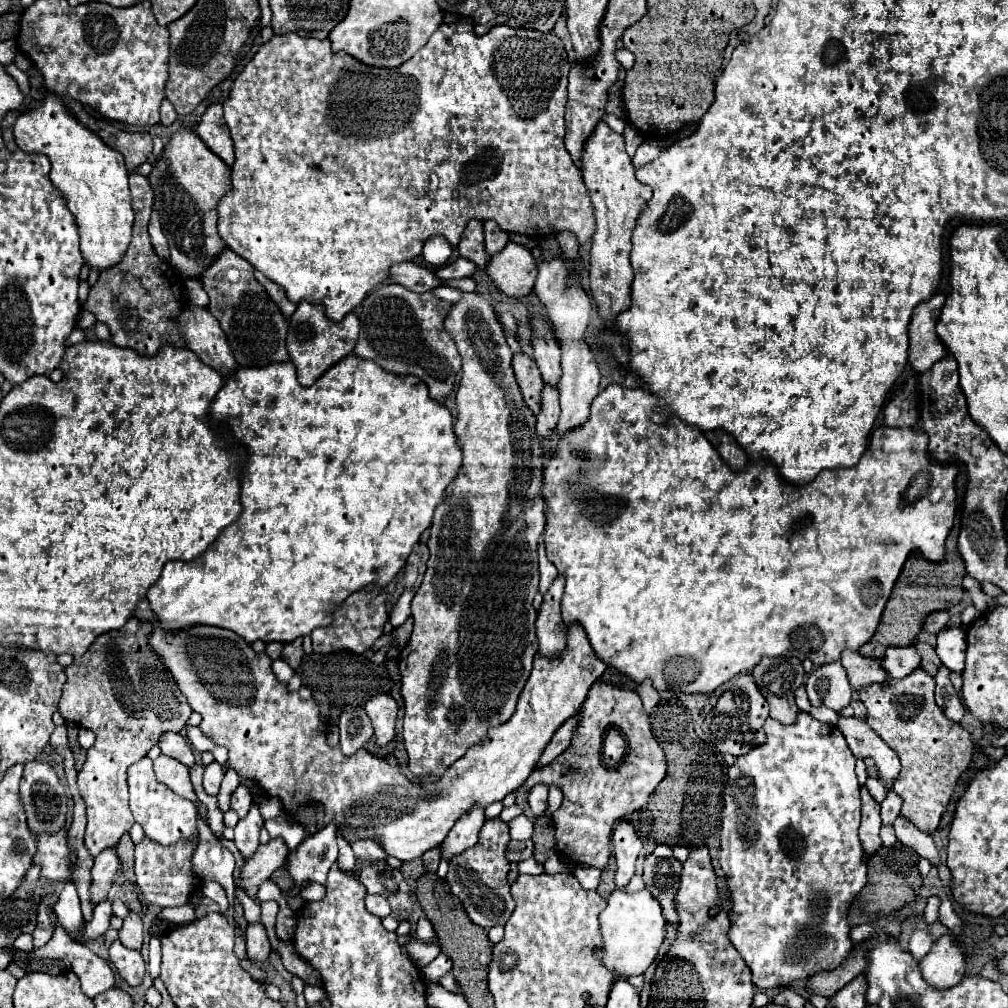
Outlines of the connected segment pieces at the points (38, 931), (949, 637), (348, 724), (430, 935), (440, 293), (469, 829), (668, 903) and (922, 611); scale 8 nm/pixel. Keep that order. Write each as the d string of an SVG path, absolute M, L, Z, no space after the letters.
M40 903L40 905L38 905L38 925L36 925L34 933L32 933L32 937L34 937L34 947L46 945L46 943L50 941L52 933L54 933L54 925L52 925L52 921L50 921L48 905L46 905L46 903Z
M948 627L938 633L936 655L950 671L964 671L966 631L962 627Z
M352 707L340 715L340 747L344 755L354 755L364 743L372 739L372 723L364 707Z
M422 917L422 919L418 921L416 935L418 935L418 939L422 939L423 941L430 941L436 937L436 933L434 933L434 929L432 929L432 925L428 923L426 917Z
M442 285L442 287L434 289L434 295L436 295L436 297L440 297L440 299L444 299L444 301L458 303L458 301L460 301L460 295L462 295L462 291L460 291L460 289L452 289L452 287L446 287L446 285Z
M472 809L470 815L466 813L450 831L450 835L442 841L440 851L442 851L442 859L450 861L452 857L460 855L462 851L474 847L478 843L478 833L482 823L486 821L484 817L484 809Z
M658 845L654 853L644 859L644 881L646 889L658 899L668 923L678 923L678 913L674 907L674 895L678 893L678 883L682 875L682 863L672 855L668 845Z
M958 521L952 527L948 541L946 541L946 557L942 563L928 563L922 555L910 555L908 561L904 563L904 569L892 589L892 595L884 607L880 625L874 633L874 637L860 647L860 653L866 657L876 657L882 659L888 647L908 647L916 641L916 635L920 633L926 617L934 611L950 609L962 601L962 579L966 575L964 569L964 559L958 553L958 547L954 539L958 539Z

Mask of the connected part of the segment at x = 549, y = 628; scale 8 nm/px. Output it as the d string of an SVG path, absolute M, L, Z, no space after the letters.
M558 573L550 589L544 593L544 601L538 609L536 635L542 655L558 655L566 647L566 625L560 615L562 587L564 587L562 575Z

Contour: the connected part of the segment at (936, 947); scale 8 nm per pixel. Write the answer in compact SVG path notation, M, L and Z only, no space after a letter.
M944 935L934 941L932 951L920 961L920 969L932 987L954 987L964 977L966 959L968 953L962 943L954 941L950 935Z

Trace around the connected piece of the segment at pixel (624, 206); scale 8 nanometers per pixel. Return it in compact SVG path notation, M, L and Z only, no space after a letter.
M604 121L596 125L594 133L586 141L582 165L582 177L590 193L596 219L596 231L592 235L590 251L590 291L602 321L610 323L610 319L614 319L618 311L626 311L626 307L630 307L630 283L634 279L634 271L630 267L630 237L636 227L638 215L652 195L652 189L636 179L632 161L624 151L624 137L614 133Z

